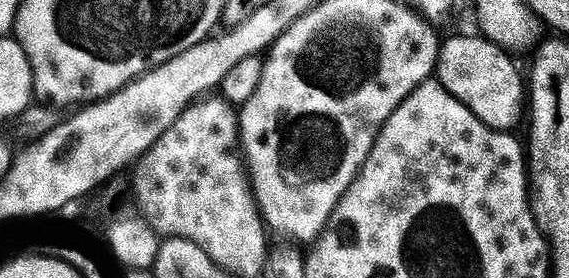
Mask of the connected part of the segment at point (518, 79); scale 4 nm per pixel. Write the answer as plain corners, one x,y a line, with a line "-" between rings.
485,36
477,37
450,38
441,43
436,81
493,130
513,131
513,126
524,118
524,99
528,94
524,74
503,47

